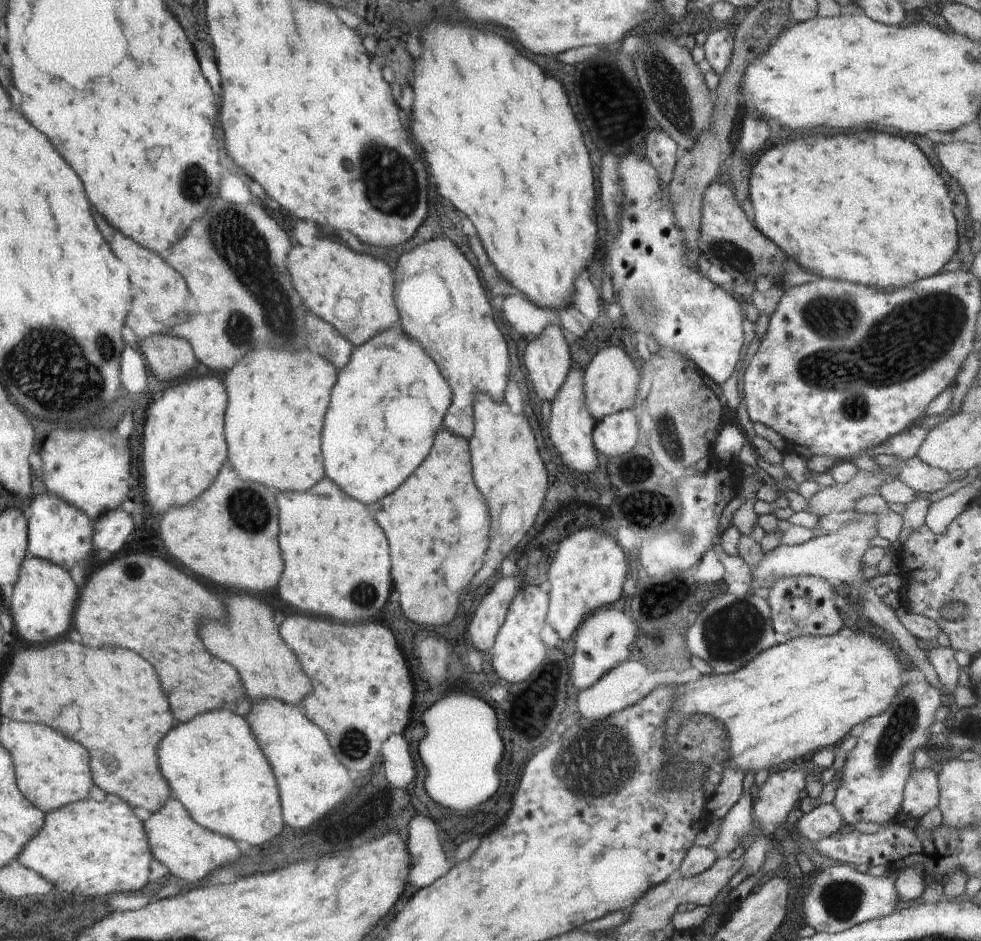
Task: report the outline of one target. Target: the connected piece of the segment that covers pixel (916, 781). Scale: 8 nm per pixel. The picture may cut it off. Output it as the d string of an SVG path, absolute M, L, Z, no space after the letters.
M930 768L912 769L903 792L902 815L921 819L939 803L937 774Z

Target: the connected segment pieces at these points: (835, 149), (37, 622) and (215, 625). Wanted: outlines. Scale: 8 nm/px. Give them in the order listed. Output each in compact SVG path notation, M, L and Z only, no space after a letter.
M860 130L852 134L834 134L834 136L800 136L790 142L782 142L766 150L752 166L749 179L749 199L754 208L755 226L766 238L769 238L778 248L781 248L787 258L794 260L805 271L815 273L826 279L838 279L864 286L876 288L900 288L906 284L916 284L920 279L935 275L946 264L958 248L956 220L952 214L952 198L944 180L926 160L922 150L908 142L902 136L890 136L886 132L876 130Z
M38 557L23 560L19 580L14 584L9 602L10 615L16 624L18 634L30 644L52 642L52 638L62 636L72 622L72 610L76 606L78 588L70 574L60 565Z
M236 591L236 594L228 596L224 620L202 620L200 638L212 656L218 656L238 671L243 687L253 702L275 698L300 705L313 688L294 651L280 636L274 614L274 610L254 594Z

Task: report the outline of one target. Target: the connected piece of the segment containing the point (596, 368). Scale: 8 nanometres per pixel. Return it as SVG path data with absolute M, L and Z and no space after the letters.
M607 346L599 350L591 362L584 366L583 377L585 403L588 412L596 422L607 417L610 413L629 409L639 396L637 390L641 376L636 371L625 349L620 347Z

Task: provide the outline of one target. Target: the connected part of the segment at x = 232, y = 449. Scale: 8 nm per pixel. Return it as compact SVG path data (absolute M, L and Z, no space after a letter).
M260 344L228 372L224 380L228 395L225 412L225 439L228 461L242 480L260 483L278 491L304 492L325 477L321 432L329 405L330 390L339 370L328 359L310 351L280 350Z

